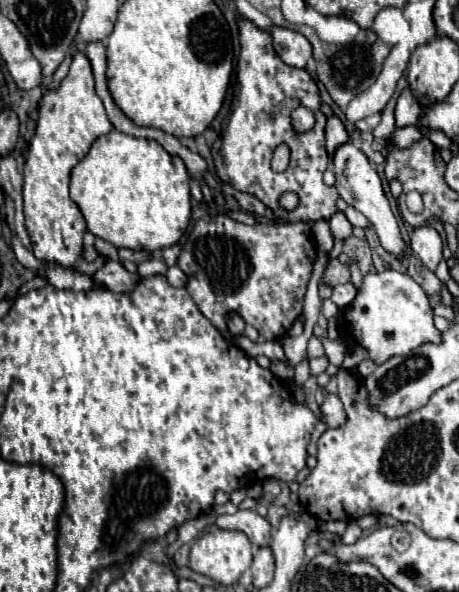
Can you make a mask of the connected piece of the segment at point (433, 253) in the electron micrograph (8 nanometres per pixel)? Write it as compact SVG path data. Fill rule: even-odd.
M421 225L411 233L411 249L429 271L435 271L443 259L443 239L437 229Z

